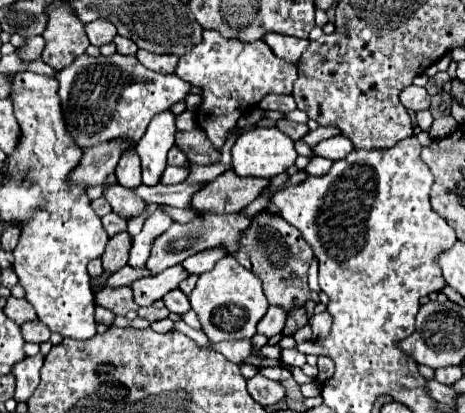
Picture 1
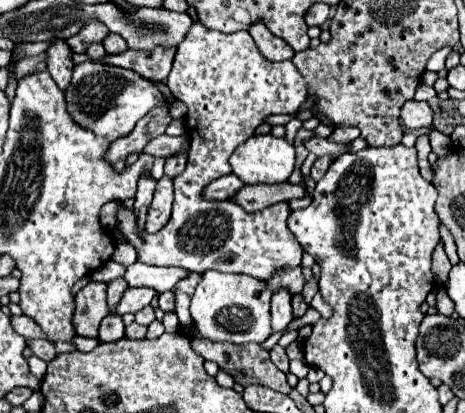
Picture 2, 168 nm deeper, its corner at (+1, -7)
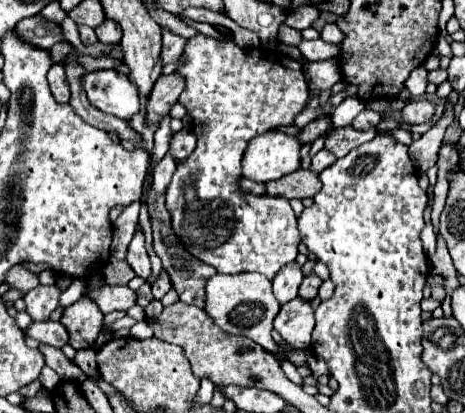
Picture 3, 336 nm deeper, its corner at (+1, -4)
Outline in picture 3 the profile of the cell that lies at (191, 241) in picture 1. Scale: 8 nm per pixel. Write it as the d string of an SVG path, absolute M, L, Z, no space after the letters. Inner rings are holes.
M197 33L189 37L183 51L183 61L175 73L185 79L185 91L179 95L179 103L191 115L191 129L197 137L195 151L173 173L173 181L167 191L167 211L171 225L181 245L199 261L213 265L217 273L235 275L241 271L257 271L267 279L273 279L277 271L297 257L299 231L297 217L287 199L249 195L237 189L237 177L241 177L241 157L249 139L271 131L281 125L291 125L295 115L305 107L309 89L303 77L303 65L271 49L241 49L233 35L223 35L223 41Z

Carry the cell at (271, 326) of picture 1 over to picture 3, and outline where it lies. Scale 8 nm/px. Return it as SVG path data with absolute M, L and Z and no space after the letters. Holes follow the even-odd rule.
M297 263L285 265L285 269L281 269L273 279L273 295L275 295L275 299L281 305L293 301L297 297L297 289L299 289L301 281L303 281L301 267Z

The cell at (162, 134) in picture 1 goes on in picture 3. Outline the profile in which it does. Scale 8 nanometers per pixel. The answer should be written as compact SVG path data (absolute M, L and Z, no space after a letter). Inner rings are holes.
M137 225L135 235L133 235L133 241L131 241L131 245L129 245L127 263L133 267L135 275L145 277L145 279L151 275L151 261L149 261L147 249L145 249L145 235L143 235L141 225Z

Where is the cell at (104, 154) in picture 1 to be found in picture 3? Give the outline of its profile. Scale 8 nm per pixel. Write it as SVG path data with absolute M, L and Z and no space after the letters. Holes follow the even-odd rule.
M173 73L161 75L153 85L151 95L147 97L145 123L147 125L159 125L163 121L163 117L169 115L171 107L179 99L183 87L185 87L185 81L181 81L179 77L173 77Z

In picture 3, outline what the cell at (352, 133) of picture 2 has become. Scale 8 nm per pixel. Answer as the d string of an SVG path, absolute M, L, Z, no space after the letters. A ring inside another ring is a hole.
M361 111L355 119L353 119L353 129L357 131L367 131L371 127L377 127L381 123L381 113L375 113L375 111Z

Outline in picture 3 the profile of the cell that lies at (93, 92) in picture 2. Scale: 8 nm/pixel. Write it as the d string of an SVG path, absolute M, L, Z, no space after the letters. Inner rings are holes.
M115 69L93 71L85 73L81 83L91 105L103 113L129 121L141 109L139 87L125 73Z

